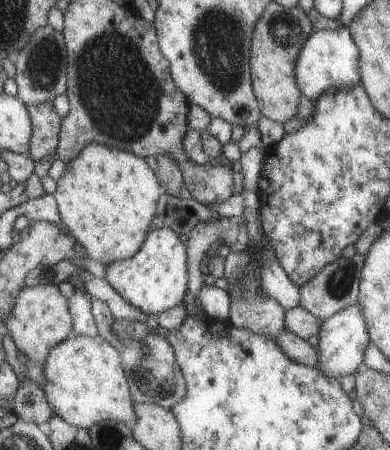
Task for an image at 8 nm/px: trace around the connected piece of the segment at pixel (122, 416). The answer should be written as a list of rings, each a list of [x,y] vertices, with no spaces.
[[[98,334],[91,336],[75,336],[72,338],[67,338],[63,342],[55,344],[52,348],[49,348],[48,356],[45,358],[45,364],[43,366],[43,374],[45,376],[45,381],[43,383],[43,392],[47,397],[47,402],[49,406],[53,408],[55,415],[61,416],[63,420],[66,420],[69,424],[72,424],[76,427],[83,427],[88,429],[89,426],[97,424],[103,420],[115,420],[117,422],[122,422],[133,426],[137,422],[137,413],[136,413],[136,403],[133,402],[132,391],[129,388],[127,373],[124,369],[124,364],[121,364],[121,353],[112,345],[109,344],[108,340],[101,338]]]

